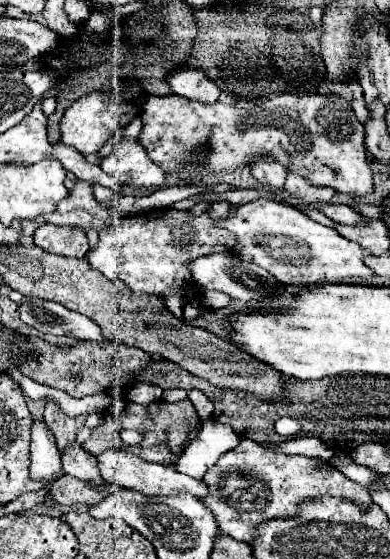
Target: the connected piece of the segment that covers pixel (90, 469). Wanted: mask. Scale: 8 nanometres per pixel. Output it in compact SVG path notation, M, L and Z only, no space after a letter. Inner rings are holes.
M81 444L69 446L63 454L63 470L69 476L77 476L79 480L85 480L87 484L93 484L93 488L111 488L109 482L101 480L101 472L97 468L97 458L91 456L81 448Z

